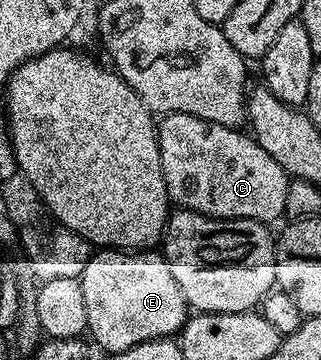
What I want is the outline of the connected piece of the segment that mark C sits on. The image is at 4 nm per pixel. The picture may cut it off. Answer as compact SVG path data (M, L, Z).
M167 113L157 122L156 128L158 130L158 146L160 147L162 170L166 180L166 196L170 198L171 202L178 209L191 209L209 217L247 217L253 221L261 221L263 223L271 223L270 221L276 220L278 216L281 218L285 214L291 178L286 176L284 167L280 167L280 163L276 163L276 159L272 159L272 155L268 155L268 151L264 151L264 147L260 147L253 136L247 135L245 132L242 134L242 131L238 129L229 129L211 121L193 117L187 113Z

